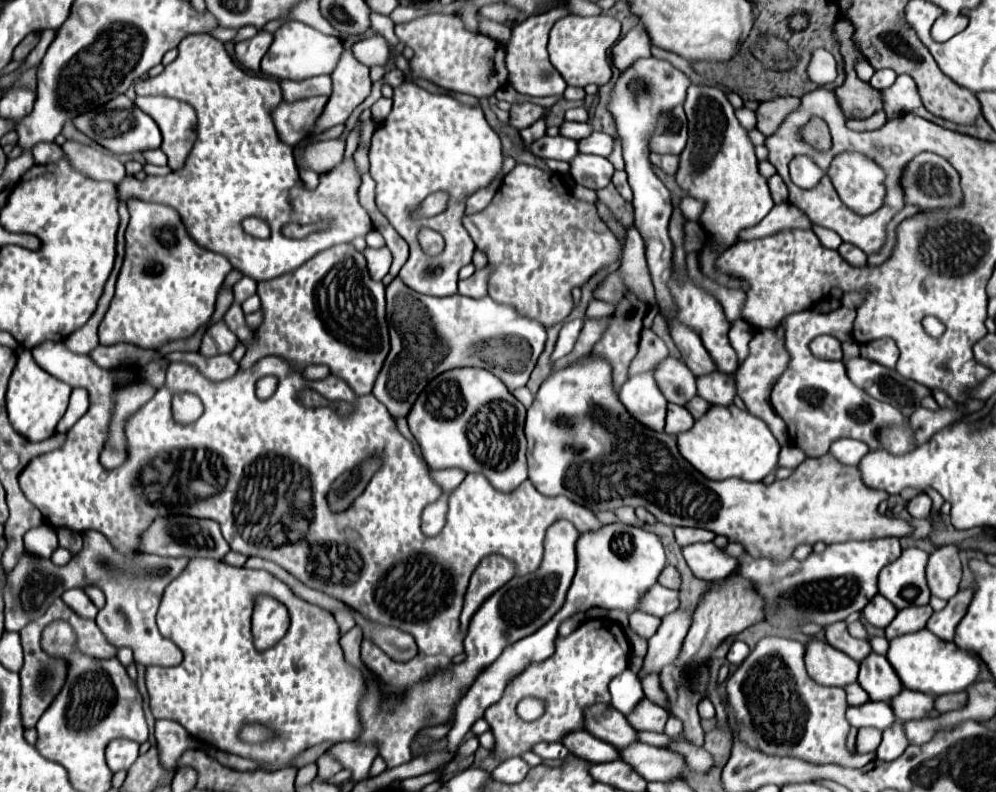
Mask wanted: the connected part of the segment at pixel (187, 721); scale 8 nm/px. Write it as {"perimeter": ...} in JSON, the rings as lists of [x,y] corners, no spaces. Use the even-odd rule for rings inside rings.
{"perimeter":[[[193,558],[187,568],[171,582],[171,586],[165,588],[156,623],[161,636],[173,640],[181,648],[183,662],[173,668],[145,668],[149,708],[155,720],[175,720],[183,728],[187,728],[187,732],[193,734],[193,738],[197,738],[199,742],[211,744],[229,754],[249,758],[257,762],[261,770],[281,770],[285,766],[291,766],[291,760],[297,754],[321,742],[343,742],[359,736],[361,722],[357,704],[363,694],[363,678],[343,658],[343,650],[339,648],[339,626],[335,618],[327,610],[297,598],[287,584],[283,584],[269,572],[235,568],[219,560]],[[257,596],[275,598],[289,612],[291,624],[287,630],[287,650],[283,650],[283,666],[279,646],[273,646],[265,652],[257,652],[253,648],[251,614]],[[253,722],[269,728],[273,732],[273,738],[259,744],[243,742],[239,738],[239,732],[245,724]]]}

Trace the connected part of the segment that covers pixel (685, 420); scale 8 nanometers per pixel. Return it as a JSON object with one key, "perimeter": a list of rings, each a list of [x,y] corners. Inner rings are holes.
{"perimeter":[[[669,404],[667,406],[667,424],[665,424],[665,432],[667,434],[679,434],[685,432],[693,426],[693,416],[679,404]]]}

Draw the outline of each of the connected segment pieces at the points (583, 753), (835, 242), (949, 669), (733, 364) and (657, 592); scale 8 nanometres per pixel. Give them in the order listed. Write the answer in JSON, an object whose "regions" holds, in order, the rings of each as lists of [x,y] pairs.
{"regions":[[[[575,730],[575,734],[569,734],[567,738],[563,738],[561,744],[571,754],[575,754],[577,758],[583,758],[583,760],[587,760],[591,764],[611,762],[611,760],[619,758],[615,746],[611,746],[611,744],[607,744],[603,740],[597,740],[587,730]]],[[[813,224],[811,230],[817,234],[819,242],[821,242],[825,248],[835,248],[835,250],[837,250],[839,244],[843,242],[835,232],[831,232],[831,230],[827,230],[827,228],[821,228],[821,226],[817,226],[817,224]]],[[[927,628],[923,632],[913,632],[907,636],[893,638],[889,642],[887,660],[899,674],[903,688],[925,692],[931,696],[967,690],[979,674],[979,664],[977,664],[975,656],[957,648],[955,642],[943,642],[941,638],[931,634]]],[[[673,276],[671,282],[669,282],[669,288],[671,288],[671,294],[673,294],[677,306],[679,306],[679,322],[687,324],[689,328],[693,328],[701,336],[703,346],[707,348],[707,352],[711,354],[711,358],[715,358],[715,366],[719,366],[721,372],[733,374],[737,370],[737,354],[735,354],[735,350],[729,344],[727,332],[729,332],[731,324],[727,322],[727,318],[725,318],[723,308],[719,306],[719,302],[711,294],[703,292],[701,288],[697,288],[689,278],[685,278],[685,282],[679,286],[677,278]]],[[[657,584],[657,586],[651,586],[651,590],[647,590],[647,594],[643,594],[643,598],[639,600],[639,608],[647,614],[663,618],[679,608],[677,596],[679,596],[677,590],[669,590],[669,588],[663,588],[661,584]]]]}

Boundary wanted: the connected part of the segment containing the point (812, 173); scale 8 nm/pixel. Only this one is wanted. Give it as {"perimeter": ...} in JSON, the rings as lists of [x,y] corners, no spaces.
{"perimeter":[[[795,156],[789,164],[789,170],[793,184],[797,184],[799,188],[813,188],[823,176],[823,170],[815,166],[815,162],[807,156]]]}

